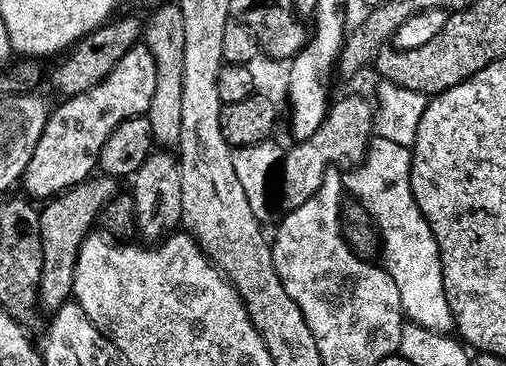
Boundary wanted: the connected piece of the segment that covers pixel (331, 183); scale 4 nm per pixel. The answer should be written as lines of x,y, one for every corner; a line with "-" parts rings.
338,167
329,169
325,180
317,194
305,203
288,213
282,222
277,236
273,238
275,268
281,282
297,300
297,308
301,308
305,320
309,324
309,332
375,330
375,302
383,302
383,277
387,274
382,265
370,266
362,262
353,251
347,250
347,242
341,224
341,204
345,195
345,176

